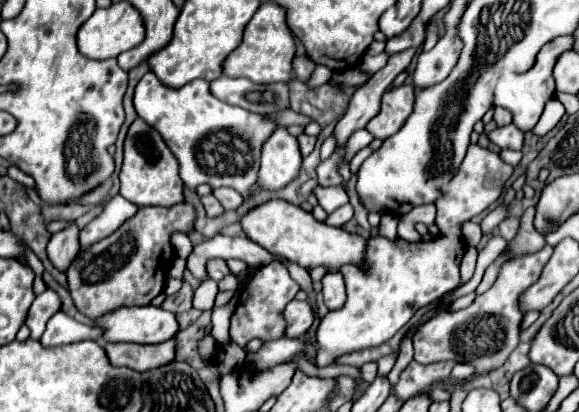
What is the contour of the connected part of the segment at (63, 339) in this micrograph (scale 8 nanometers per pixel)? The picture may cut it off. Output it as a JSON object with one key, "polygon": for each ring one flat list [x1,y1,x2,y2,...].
{"polygon":[[57,312,49,322,47,330,41,338,45,346,57,346,57,344,67,344,67,342,81,342,81,340,97,340,101,336,101,330,79,324,77,320,69,318,65,312]]}

